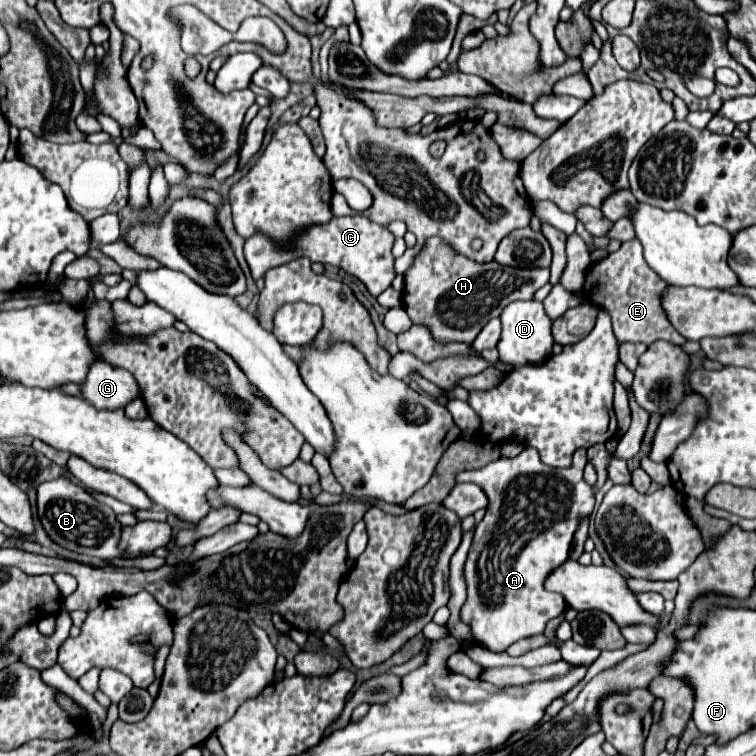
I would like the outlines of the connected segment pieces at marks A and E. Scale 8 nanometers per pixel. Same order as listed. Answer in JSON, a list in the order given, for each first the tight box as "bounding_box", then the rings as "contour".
[{"bounding_box":[456,447,594,651],"contour":[[[524,447],[524,451],[514,459],[496,459],[480,469],[462,471],[456,475],[456,481],[472,481],[482,487],[488,497],[488,513],[476,525],[476,533],[472,539],[472,547],[468,551],[468,559],[464,563],[464,579],[468,597],[460,611],[462,621],[472,627],[474,641],[484,645],[490,651],[506,651],[512,643],[540,635],[546,629],[550,619],[556,619],[566,609],[564,599],[560,595],[544,591],[544,575],[554,571],[568,559],[572,537],[584,517],[590,517],[594,511],[594,489],[584,481],[582,473],[586,467],[586,451],[580,449],[574,455],[574,463],[568,469],[544,467],[540,463],[540,455],[532,447]]]},{"bounding_box":[582,239,684,345],"contour":[[[632,239],[632,241],[624,241],[622,247],[616,253],[610,253],[604,261],[590,265],[590,269],[586,271],[582,295],[586,297],[588,303],[610,313],[612,331],[620,345],[622,343],[650,345],[660,339],[670,341],[674,345],[682,345],[684,337],[672,327],[672,323],[668,323],[660,307],[660,299],[656,299],[656,295],[660,295],[664,287],[666,283],[658,279],[658,275],[644,263],[640,243]]]}]

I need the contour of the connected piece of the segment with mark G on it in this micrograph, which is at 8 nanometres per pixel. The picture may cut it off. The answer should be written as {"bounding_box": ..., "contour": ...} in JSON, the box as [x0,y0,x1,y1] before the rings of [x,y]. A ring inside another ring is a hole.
{"bounding_box":[80,361,140,409],"contour":[[[94,361],[90,365],[86,379],[80,383],[80,391],[82,391],[82,397],[90,405],[94,405],[96,409],[120,409],[120,407],[126,407],[134,397],[140,395],[138,387],[136,387],[136,381],[132,379],[132,375],[126,369],[112,367],[104,361]]]}

